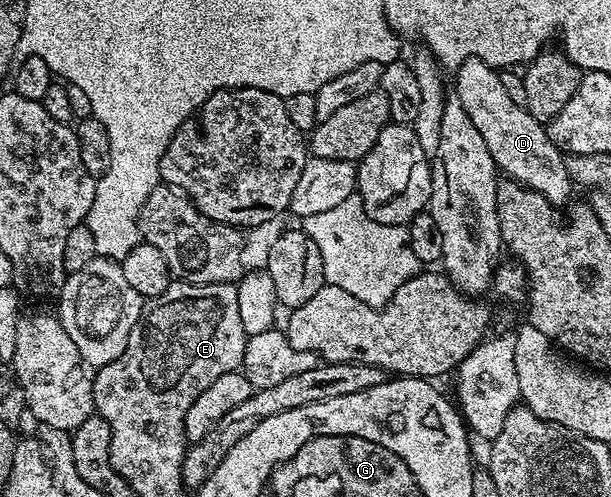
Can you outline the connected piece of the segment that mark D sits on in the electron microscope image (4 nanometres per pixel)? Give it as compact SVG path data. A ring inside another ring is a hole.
M477 58L466 60L455 67L456 90L454 97L460 101L464 114L470 116L483 146L490 148L497 171L504 170L509 179L519 182L528 190L538 192L547 202L560 208L569 201L574 183L566 172L565 154L555 146L548 135L545 123L534 120L525 106L514 104L506 87L502 85L500 70Z

